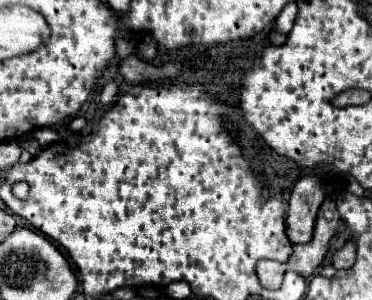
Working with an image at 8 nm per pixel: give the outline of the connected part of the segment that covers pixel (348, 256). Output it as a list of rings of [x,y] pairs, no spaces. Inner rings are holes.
[[[347,242],[343,248],[339,248],[333,256],[333,266],[335,268],[351,268],[355,262],[355,244]]]

